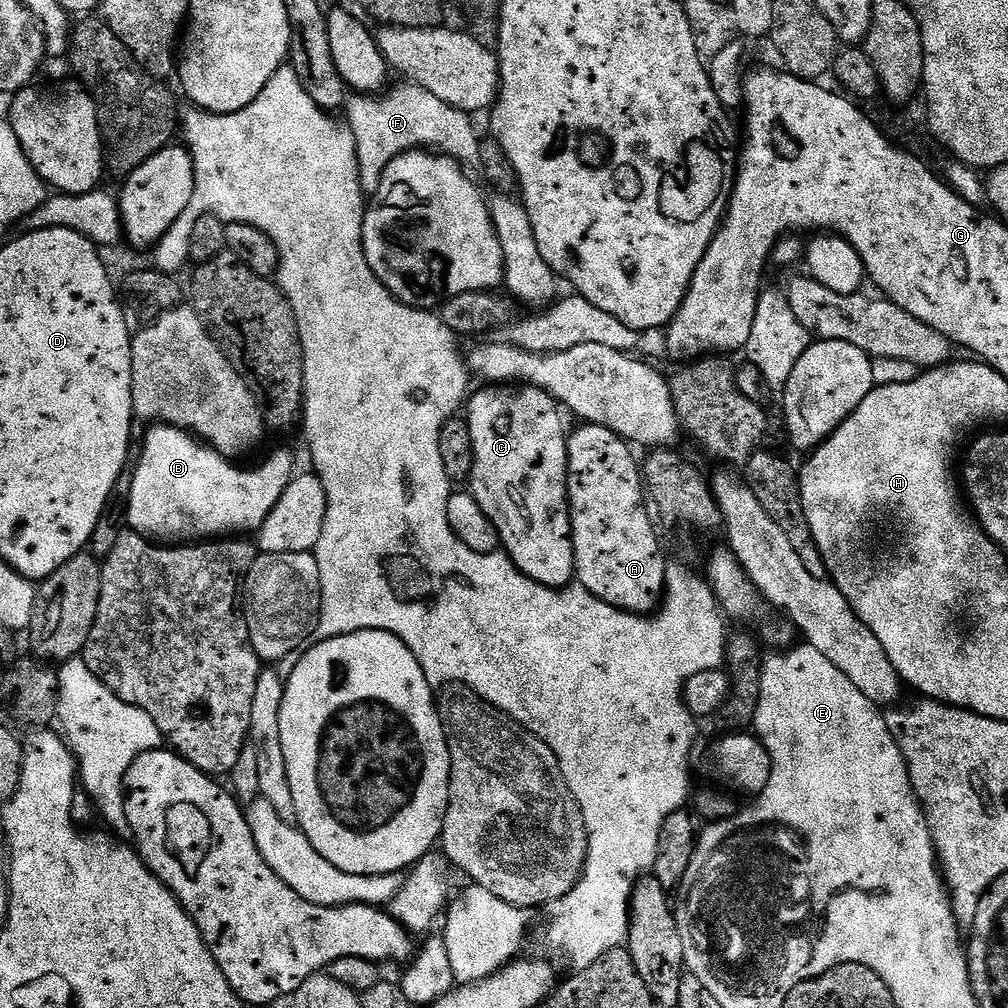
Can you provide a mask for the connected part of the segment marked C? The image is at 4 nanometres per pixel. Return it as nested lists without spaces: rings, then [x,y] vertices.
[[[529,386],[485,388],[485,392],[473,391],[466,404],[466,419],[472,443],[471,494],[478,506],[482,506],[486,518],[490,518],[496,527],[500,548],[508,553],[517,571],[546,588],[569,587],[576,574],[576,563],[568,506],[568,441],[564,424],[560,421],[561,409],[542,389]]]

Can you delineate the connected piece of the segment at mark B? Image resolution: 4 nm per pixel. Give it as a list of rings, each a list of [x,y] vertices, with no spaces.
[[[152,426],[147,430],[148,437],[144,440],[144,449],[136,464],[132,485],[128,488],[127,524],[131,531],[145,540],[164,546],[184,546],[189,542],[208,542],[213,538],[236,538],[248,534],[244,532],[255,533],[264,524],[270,510],[278,506],[278,498],[282,498],[288,483],[294,479],[292,456],[284,448],[270,453],[257,468],[239,468],[236,465],[239,463],[221,456],[181,428]]]

